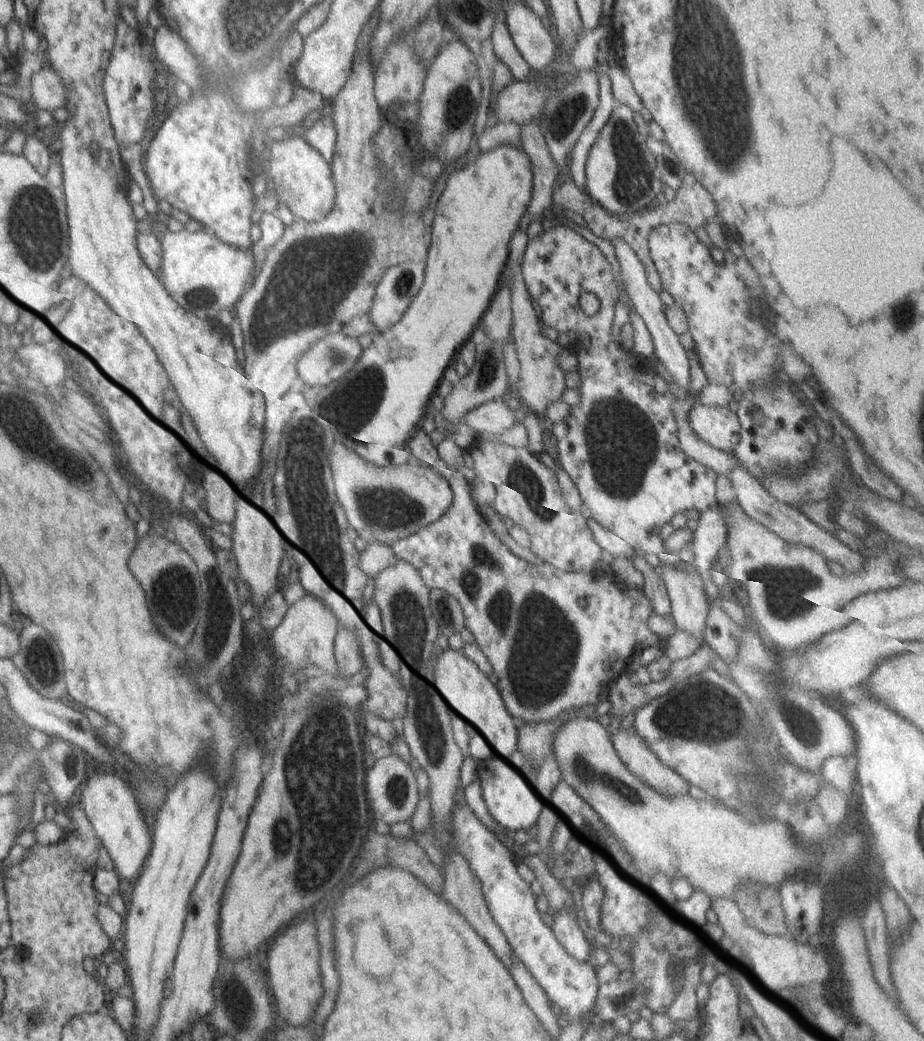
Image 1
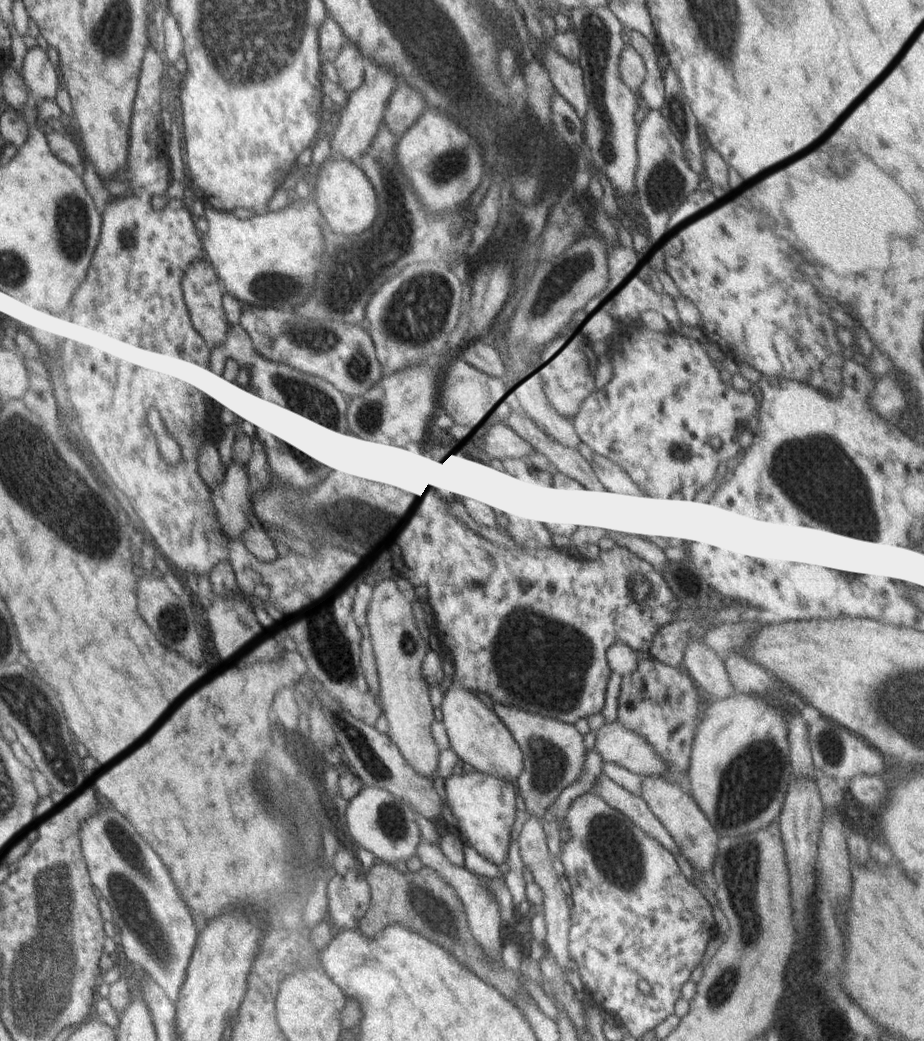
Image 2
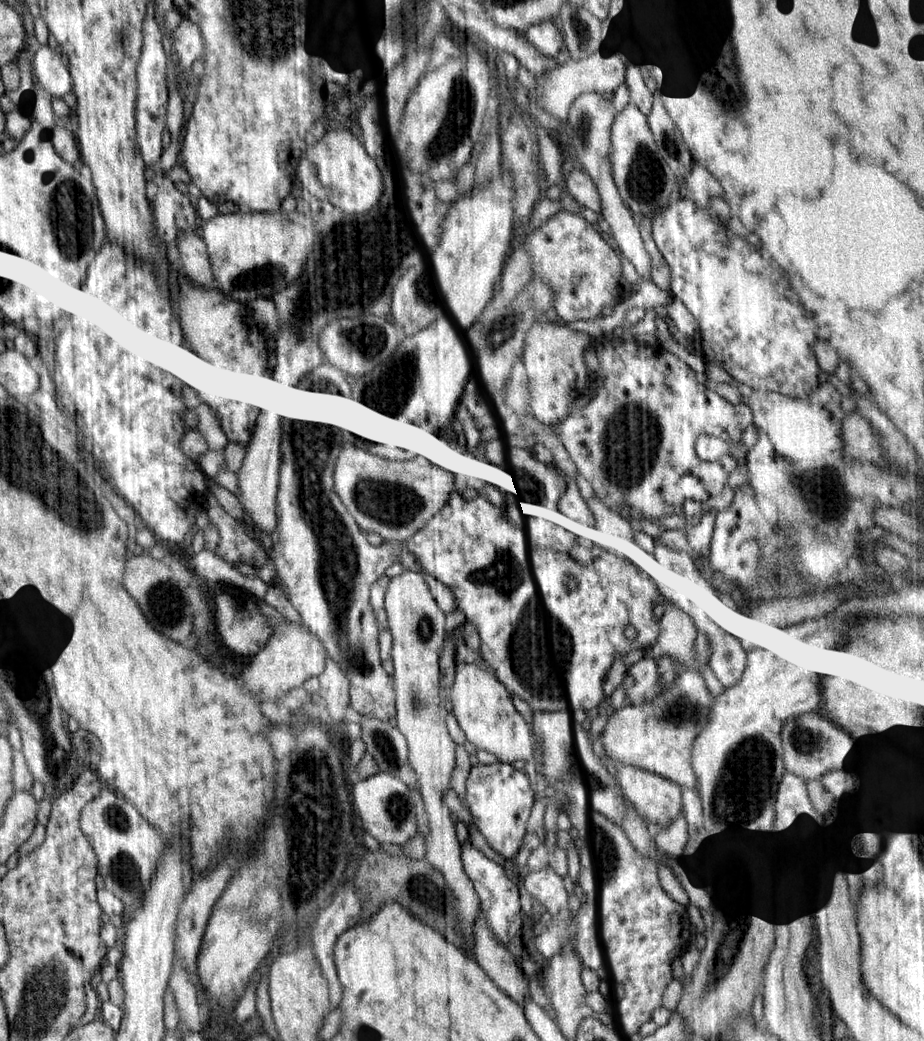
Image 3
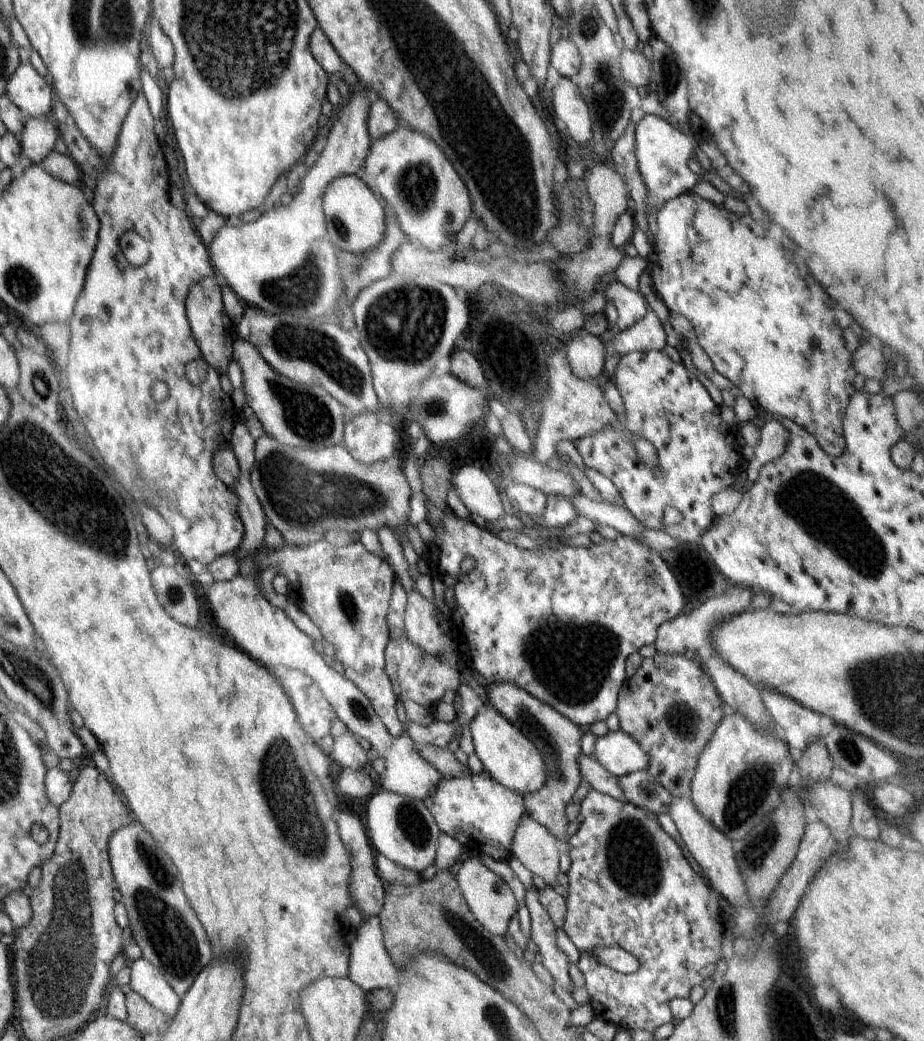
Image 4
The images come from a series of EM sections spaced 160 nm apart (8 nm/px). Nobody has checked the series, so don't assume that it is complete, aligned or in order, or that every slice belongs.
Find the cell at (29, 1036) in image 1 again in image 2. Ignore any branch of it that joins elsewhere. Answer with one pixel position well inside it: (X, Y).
(49, 933)

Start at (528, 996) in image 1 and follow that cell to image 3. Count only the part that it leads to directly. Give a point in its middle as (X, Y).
(489, 952)

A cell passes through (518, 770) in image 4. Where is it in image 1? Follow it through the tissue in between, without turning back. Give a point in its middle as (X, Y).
(471, 711)

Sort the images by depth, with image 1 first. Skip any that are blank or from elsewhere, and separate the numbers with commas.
1, 3, 2, 4

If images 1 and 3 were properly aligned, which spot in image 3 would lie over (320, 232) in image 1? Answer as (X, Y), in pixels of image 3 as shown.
(354, 218)

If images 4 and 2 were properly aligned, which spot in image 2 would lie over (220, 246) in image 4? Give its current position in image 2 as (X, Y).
(227, 241)

